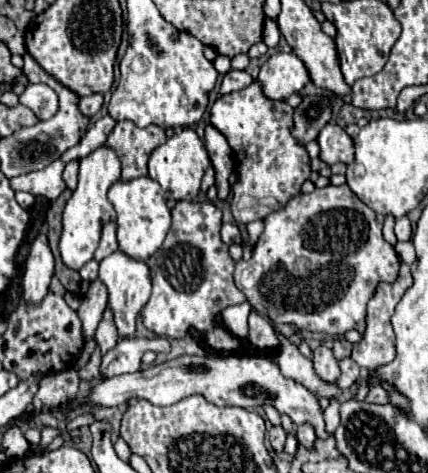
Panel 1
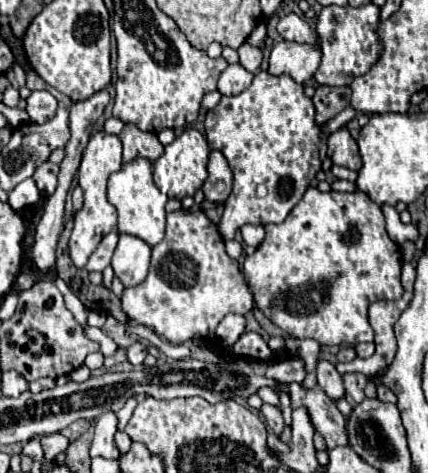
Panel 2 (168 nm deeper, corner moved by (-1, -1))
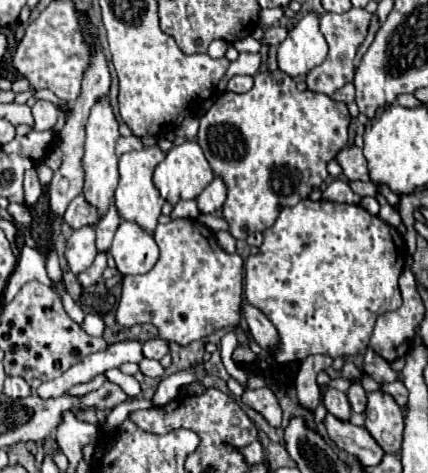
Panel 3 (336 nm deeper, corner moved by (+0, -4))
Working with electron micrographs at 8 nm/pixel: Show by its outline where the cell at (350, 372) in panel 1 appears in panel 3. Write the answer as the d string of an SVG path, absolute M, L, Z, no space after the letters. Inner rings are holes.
M354 382L354 384L348 388L348 400L350 400L354 412L364 414L364 410L366 410L366 390L362 388L360 382Z

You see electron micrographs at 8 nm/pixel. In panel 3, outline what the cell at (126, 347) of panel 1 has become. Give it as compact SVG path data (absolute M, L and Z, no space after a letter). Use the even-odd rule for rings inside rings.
M160 336L158 338L152 338L144 344L144 356L146 358L156 358L160 360L164 354L170 352L170 342L168 340L162 340Z

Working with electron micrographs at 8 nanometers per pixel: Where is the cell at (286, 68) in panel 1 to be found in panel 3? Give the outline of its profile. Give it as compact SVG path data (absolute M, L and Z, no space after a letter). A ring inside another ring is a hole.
M308 12L290 30L278 48L280 70L294 76L308 74L314 66L322 64L328 54L328 44L318 28L320 14Z

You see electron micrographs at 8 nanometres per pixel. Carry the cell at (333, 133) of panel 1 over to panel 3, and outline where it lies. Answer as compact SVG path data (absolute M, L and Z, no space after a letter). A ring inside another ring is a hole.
M348 146L344 148L340 154L338 154L338 164L342 166L344 174L348 180L362 180L362 182L368 182L370 176L368 176L368 162L362 154L362 150L358 146Z

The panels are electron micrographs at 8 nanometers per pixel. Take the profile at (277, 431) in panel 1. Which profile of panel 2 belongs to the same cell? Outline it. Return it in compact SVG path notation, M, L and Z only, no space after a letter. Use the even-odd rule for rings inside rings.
M265 403L265 405L261 407L261 413L265 415L267 425L273 429L273 433L279 437L279 435L283 433L283 429L285 429L285 423L283 423L283 415L281 415L281 411L279 411L277 407Z

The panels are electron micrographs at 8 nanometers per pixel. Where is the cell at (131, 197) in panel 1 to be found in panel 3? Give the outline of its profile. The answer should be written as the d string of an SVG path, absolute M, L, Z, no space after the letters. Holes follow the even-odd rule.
M146 146L138 152L126 152L120 156L120 182L116 188L116 208L124 220L132 220L140 224L144 230L154 232L158 218L160 218L160 208L164 204L158 188L152 182L152 172L158 162L162 162L166 154L160 150L160 146Z

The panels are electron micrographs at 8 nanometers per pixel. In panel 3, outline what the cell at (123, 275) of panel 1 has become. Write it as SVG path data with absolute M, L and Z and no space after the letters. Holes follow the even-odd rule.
M122 220L114 234L110 254L122 276L144 274L158 262L158 244L152 232L138 228L134 222Z

